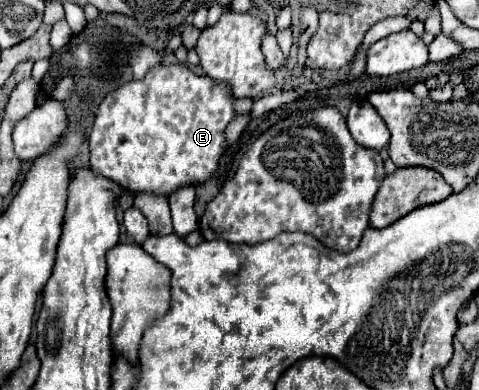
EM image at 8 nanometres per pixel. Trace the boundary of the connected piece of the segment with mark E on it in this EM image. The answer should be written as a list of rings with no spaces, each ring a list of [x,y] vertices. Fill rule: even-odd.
[[[160,64],[146,78],[132,80],[102,100],[90,132],[90,168],[130,192],[150,192],[156,196],[168,196],[186,184],[200,184],[218,168],[224,152],[224,128],[234,118],[232,104],[234,100],[224,84],[212,84],[212,80],[190,72],[184,64]]]

